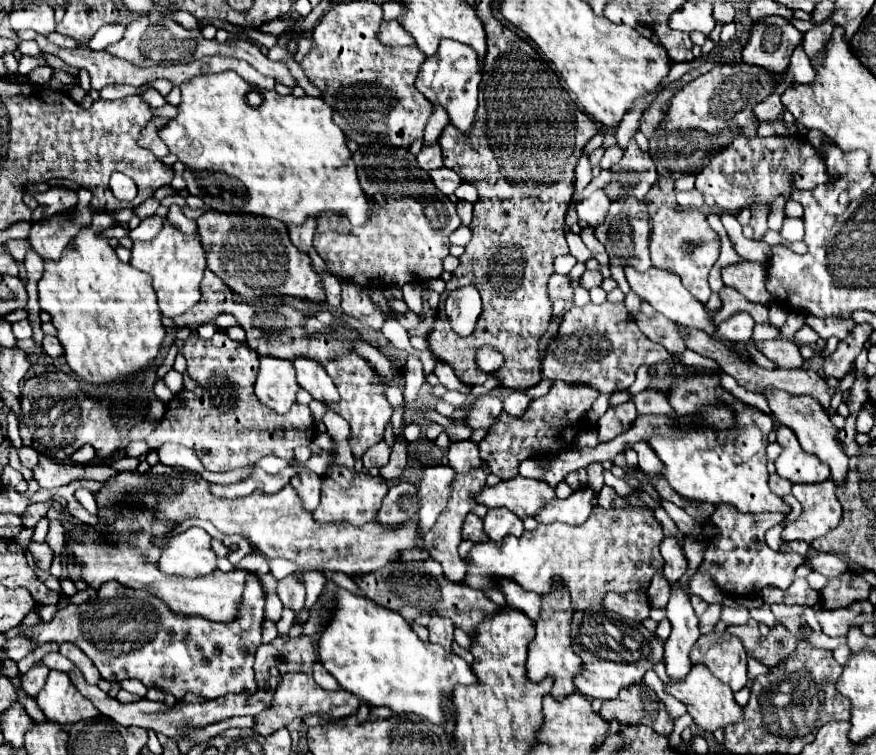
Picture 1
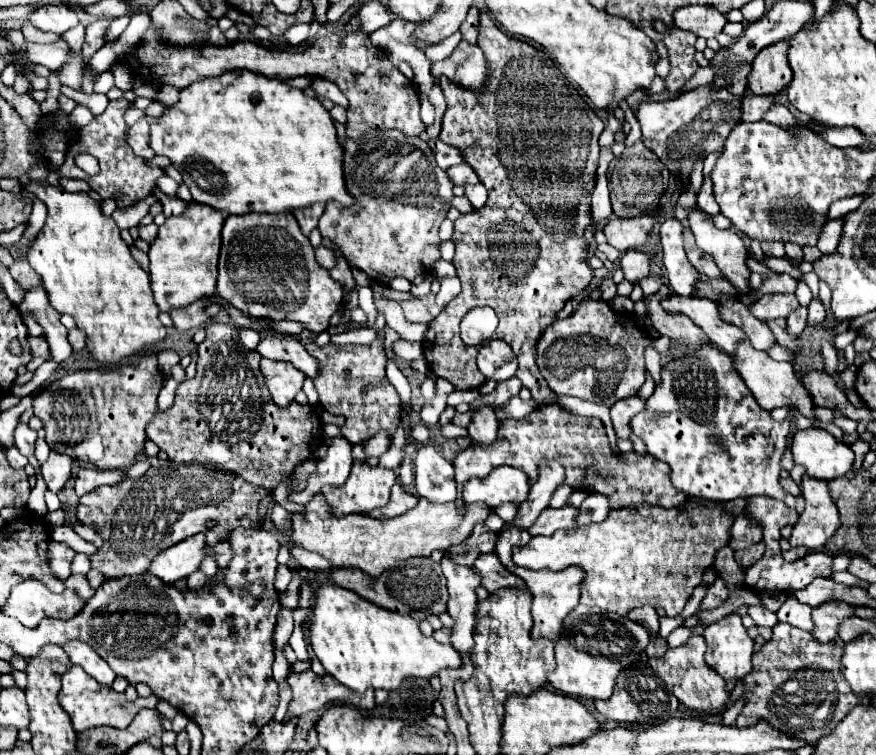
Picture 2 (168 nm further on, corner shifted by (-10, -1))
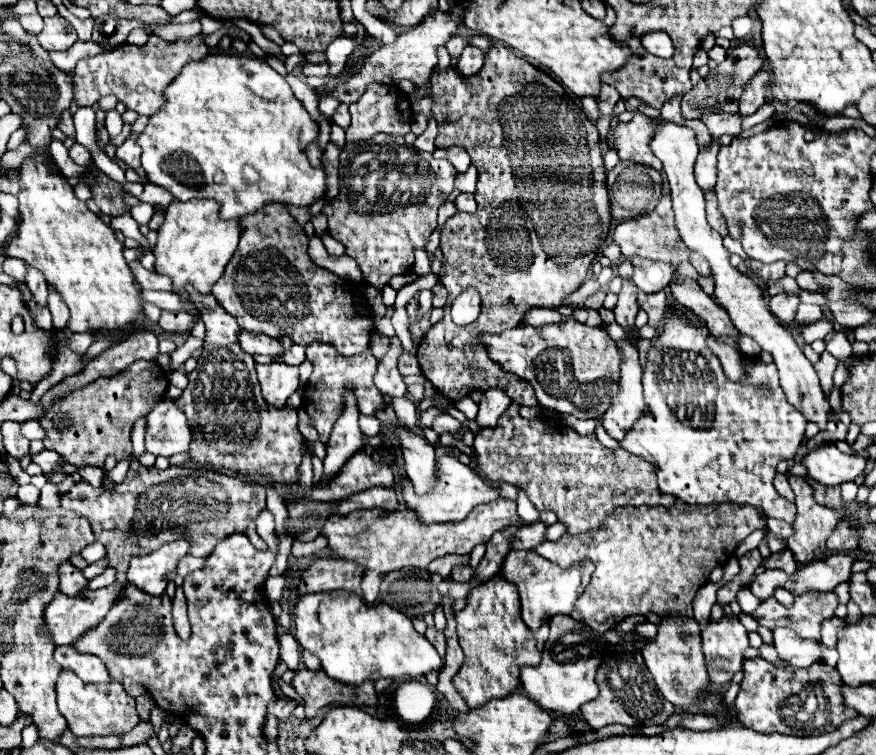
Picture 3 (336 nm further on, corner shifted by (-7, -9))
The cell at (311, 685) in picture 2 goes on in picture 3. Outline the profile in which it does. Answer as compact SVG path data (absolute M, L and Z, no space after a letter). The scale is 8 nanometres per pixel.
M307 668L297 670L291 686L301 696L305 704L305 716L313 718L323 706L343 704L343 706L375 706L377 694L373 684L363 684L361 688L345 688L337 680L329 680L325 672L311 672Z

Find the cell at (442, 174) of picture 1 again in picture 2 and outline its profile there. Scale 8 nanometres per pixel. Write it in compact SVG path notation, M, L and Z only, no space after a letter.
M466 162L448 168L448 176L450 176L452 182L458 184L458 186L466 186L466 184L476 184L476 182L480 182L480 180L478 180L478 174L476 174L476 172L472 170L472 166L466 164Z

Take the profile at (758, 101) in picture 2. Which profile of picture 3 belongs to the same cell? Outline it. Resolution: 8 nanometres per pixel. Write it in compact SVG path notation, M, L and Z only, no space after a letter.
M711 112L711 114L705 114L701 118L711 136L713 138L721 138L723 134L729 134L729 136L739 136L743 132L741 128L741 114L729 114L729 112Z

